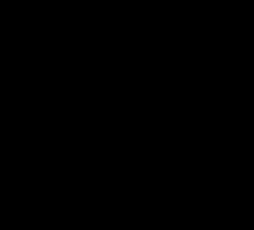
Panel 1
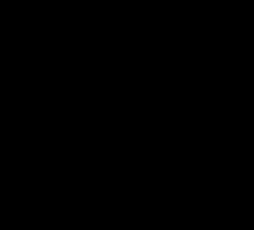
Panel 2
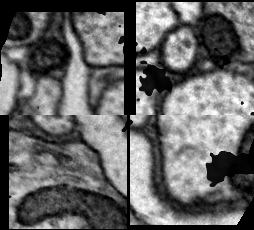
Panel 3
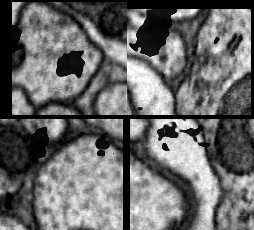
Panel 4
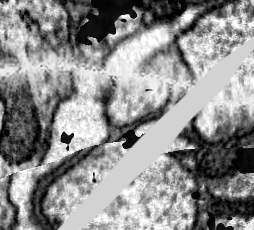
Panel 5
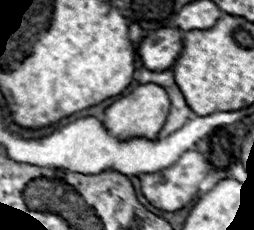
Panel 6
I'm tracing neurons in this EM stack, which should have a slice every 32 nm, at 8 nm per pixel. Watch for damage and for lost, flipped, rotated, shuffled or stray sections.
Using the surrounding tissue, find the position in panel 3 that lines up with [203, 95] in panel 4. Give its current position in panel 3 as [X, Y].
[69, 168]

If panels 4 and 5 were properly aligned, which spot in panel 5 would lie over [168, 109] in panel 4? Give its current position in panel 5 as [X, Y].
[79, 87]

